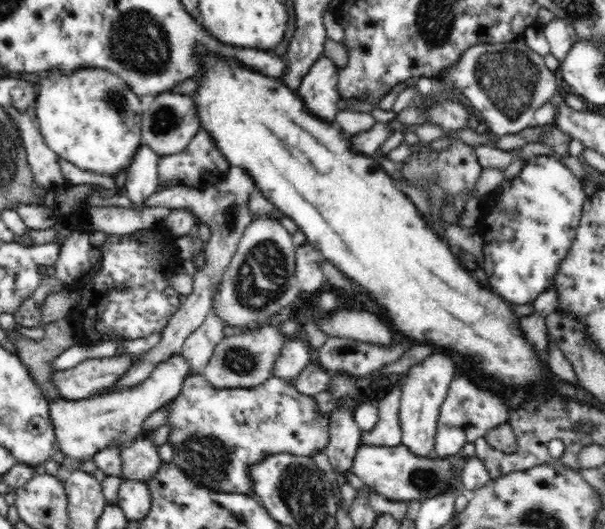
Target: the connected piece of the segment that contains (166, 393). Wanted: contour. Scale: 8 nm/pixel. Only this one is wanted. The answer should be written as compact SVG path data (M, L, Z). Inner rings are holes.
M174 355L158 364L141 386L123 389L113 394L96 395L82 400L55 399L48 401L50 419L54 425L56 446L74 463L92 460L93 456L112 445L125 447L143 431L143 425L157 409L179 396L190 369L186 359Z

